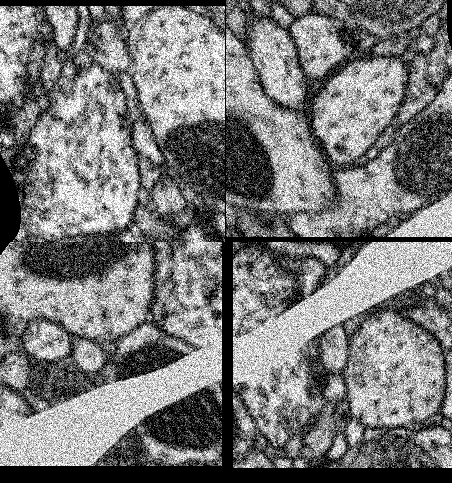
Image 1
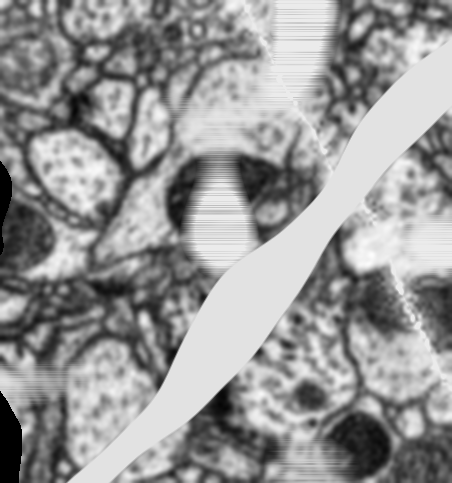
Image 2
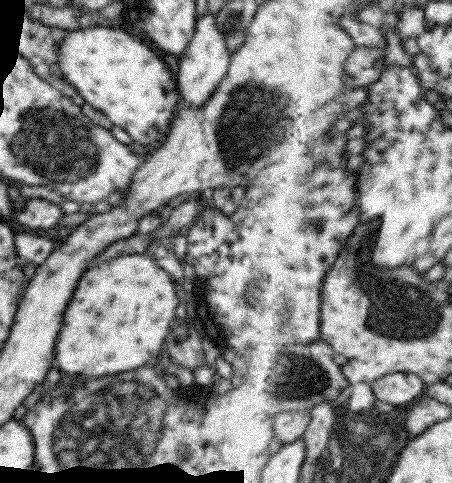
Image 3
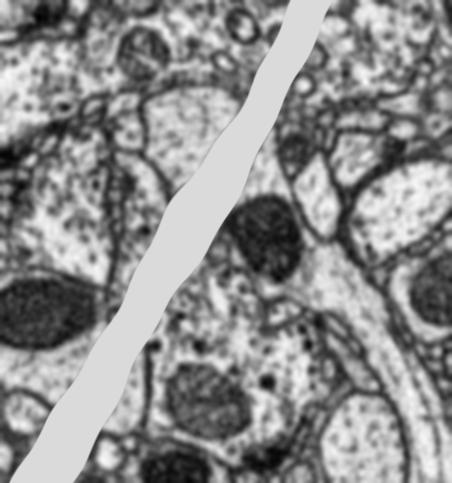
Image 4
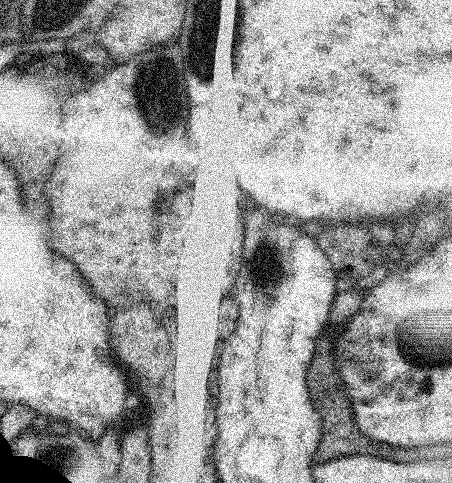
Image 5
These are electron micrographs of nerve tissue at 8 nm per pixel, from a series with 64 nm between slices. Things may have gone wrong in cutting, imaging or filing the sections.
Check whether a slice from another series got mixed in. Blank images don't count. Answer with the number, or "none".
5

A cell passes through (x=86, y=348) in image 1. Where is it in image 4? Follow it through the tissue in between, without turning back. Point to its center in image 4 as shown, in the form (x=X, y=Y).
(x=110, y=456)

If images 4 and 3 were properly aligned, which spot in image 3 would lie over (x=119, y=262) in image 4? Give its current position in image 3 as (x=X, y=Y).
(x=350, y=194)

